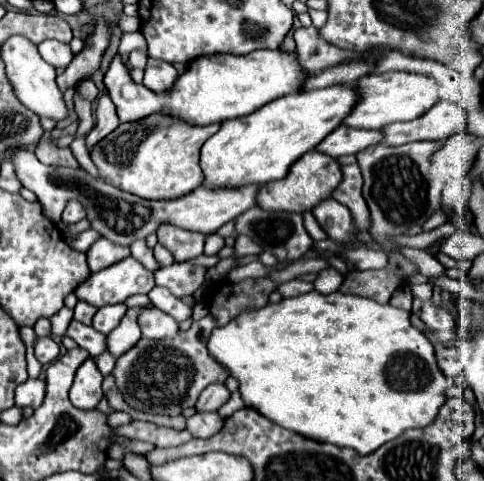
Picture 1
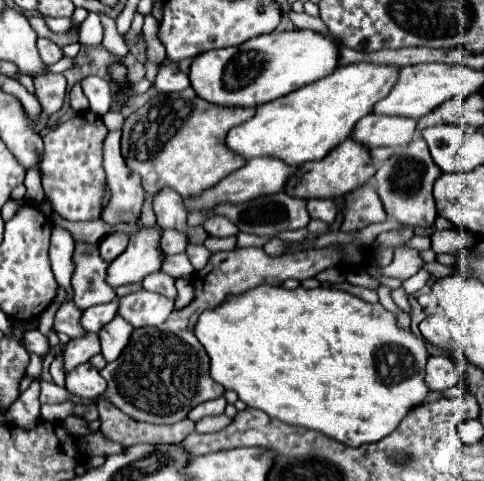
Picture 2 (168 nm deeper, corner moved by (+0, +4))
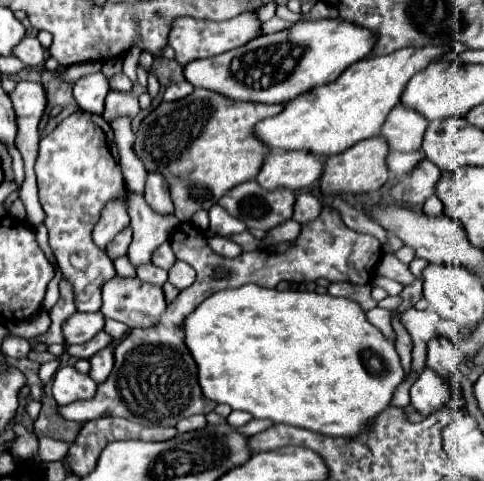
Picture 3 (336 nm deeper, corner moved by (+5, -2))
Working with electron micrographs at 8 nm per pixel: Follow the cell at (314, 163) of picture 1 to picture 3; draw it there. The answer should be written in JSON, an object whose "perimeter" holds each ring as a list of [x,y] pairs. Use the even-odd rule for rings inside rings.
{"perimeter":[[[375,136],[375,138],[367,138],[359,144],[353,144],[351,148],[347,148],[347,152],[329,156],[327,162],[325,162],[325,174],[319,180],[323,194],[329,194],[329,196],[341,194],[341,192],[365,194],[365,192],[379,190],[389,180],[387,154],[389,154],[387,140],[383,136]]]}

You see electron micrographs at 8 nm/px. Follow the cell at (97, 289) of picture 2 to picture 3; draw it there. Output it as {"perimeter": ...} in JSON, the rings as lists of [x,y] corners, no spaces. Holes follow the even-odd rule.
{"perimeter":[[[75,112],[65,118],[51,134],[39,142],[39,158],[35,164],[39,202],[45,212],[45,226],[49,230],[49,246],[61,266],[63,276],[75,284],[75,306],[79,312],[97,312],[101,308],[101,288],[115,276],[113,260],[95,248],[91,232],[107,202],[119,200],[125,194],[125,182],[119,168],[119,150],[113,140],[113,130],[103,116],[89,112]]]}

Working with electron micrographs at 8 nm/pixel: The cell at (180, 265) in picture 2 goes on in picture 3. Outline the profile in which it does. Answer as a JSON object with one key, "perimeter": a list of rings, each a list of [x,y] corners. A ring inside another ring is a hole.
{"perimeter":[[[165,242],[165,244],[161,244],[155,252],[153,252],[153,256],[151,256],[151,262],[155,264],[155,266],[161,266],[161,268],[165,268],[165,270],[169,270],[171,266],[173,266],[173,262],[175,262],[175,256],[173,256],[173,252],[171,252],[171,246],[169,246],[169,242]]]}

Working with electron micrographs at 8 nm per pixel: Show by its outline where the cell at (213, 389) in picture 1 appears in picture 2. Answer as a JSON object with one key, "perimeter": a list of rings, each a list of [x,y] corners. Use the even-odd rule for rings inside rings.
{"perimeter":[[[220,396],[220,398],[214,398],[214,400],[208,400],[208,402],[202,402],[198,404],[196,408],[192,408],[192,412],[188,414],[190,420],[200,420],[204,416],[214,416],[214,414],[222,414],[226,408],[226,398]]]}

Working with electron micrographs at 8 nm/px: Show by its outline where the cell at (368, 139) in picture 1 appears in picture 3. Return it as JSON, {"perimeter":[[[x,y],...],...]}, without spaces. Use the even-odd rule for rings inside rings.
{"perimeter":[[[399,104],[391,110],[391,116],[387,118],[387,124],[383,126],[381,134],[387,138],[393,150],[415,152],[421,150],[427,124],[429,120],[421,112]]]}

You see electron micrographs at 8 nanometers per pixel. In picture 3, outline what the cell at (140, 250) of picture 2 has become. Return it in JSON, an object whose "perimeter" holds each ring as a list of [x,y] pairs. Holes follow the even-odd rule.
{"perimeter":[[[131,192],[127,206],[133,228],[133,242],[127,256],[131,258],[133,266],[139,266],[151,262],[153,250],[169,240],[169,234],[175,232],[179,220],[173,214],[157,214],[137,192]]]}

